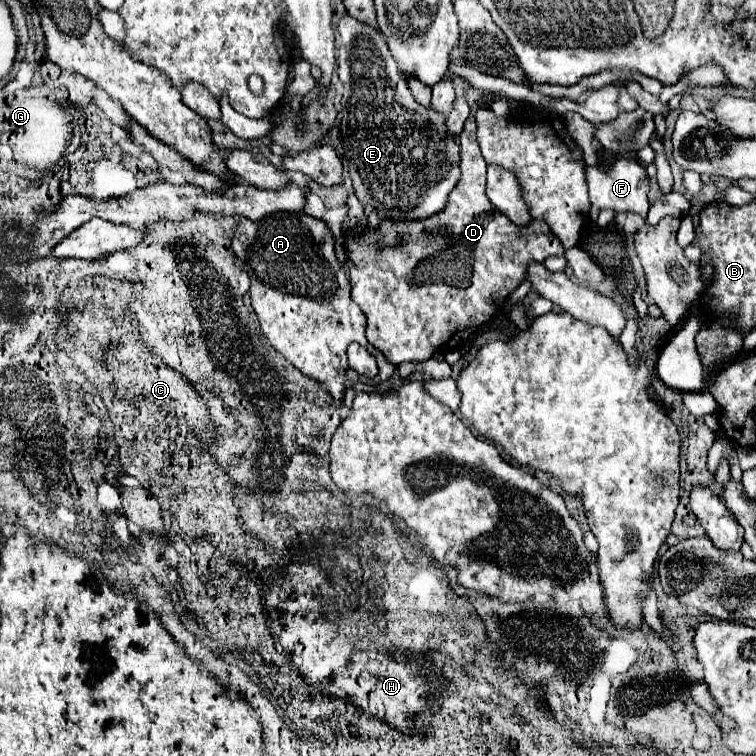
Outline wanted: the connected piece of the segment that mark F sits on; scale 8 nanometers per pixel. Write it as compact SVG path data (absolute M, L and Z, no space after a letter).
M620 158L610 170L586 168L586 182L588 182L590 202L600 210L610 208L614 212L636 212L642 218L646 218L646 212L650 208L650 202L648 202L650 180L648 180L646 168L640 162L632 158Z

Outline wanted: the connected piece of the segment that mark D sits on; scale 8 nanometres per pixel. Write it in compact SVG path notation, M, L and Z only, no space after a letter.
M470 114L468 120L464 122L464 130L462 130L462 134L460 134L460 144L462 144L462 152L460 152L460 156L462 156L462 176L460 176L458 184L454 186L454 190L450 192L448 204L446 204L446 208L444 208L442 212L438 212L438 214L434 214L434 216L430 216L430 218L426 218L426 220L412 220L412 222L382 220L378 228L370 228L370 226L364 226L364 228L362 228L362 226L356 226L356 228L346 230L346 232L342 234L342 240L340 240L342 250L344 250L344 256L346 256L346 260L344 260L344 270L348 272L348 280L350 280L350 284L352 284L350 296L352 296L352 300L362 308L362 312L364 312L366 318L368 318L366 338L368 338L368 342L370 342L374 348L378 348L378 350L386 356L386 360L390 360L390 362L396 364L396 366L398 366L400 362L424 362L424 360L432 358L436 352L442 354L442 352L454 350L454 348L456 348L456 342L462 342L462 340L468 340L470 336L474 336L474 332L478 330L478 326L486 324L496 312L500 312L500 310L504 308L508 296L524 282L524 276L526 276L526 270L528 270L528 264L530 264L530 262L540 262L540 264L542 264L542 262L544 262L546 258L550 258L550 256L564 256L562 244L560 244L558 238L550 232L550 228L546 226L546 222L542 222L542 220L532 220L528 226L520 228L520 226L512 224L502 212L498 212L498 210L490 204L490 200L488 200L488 196L486 196L486 192L484 192L484 188L486 188L486 162L484 162L484 158L482 158L482 154L480 154L480 148L478 148L476 122L474 122L474 116L472 116L472 114Z

